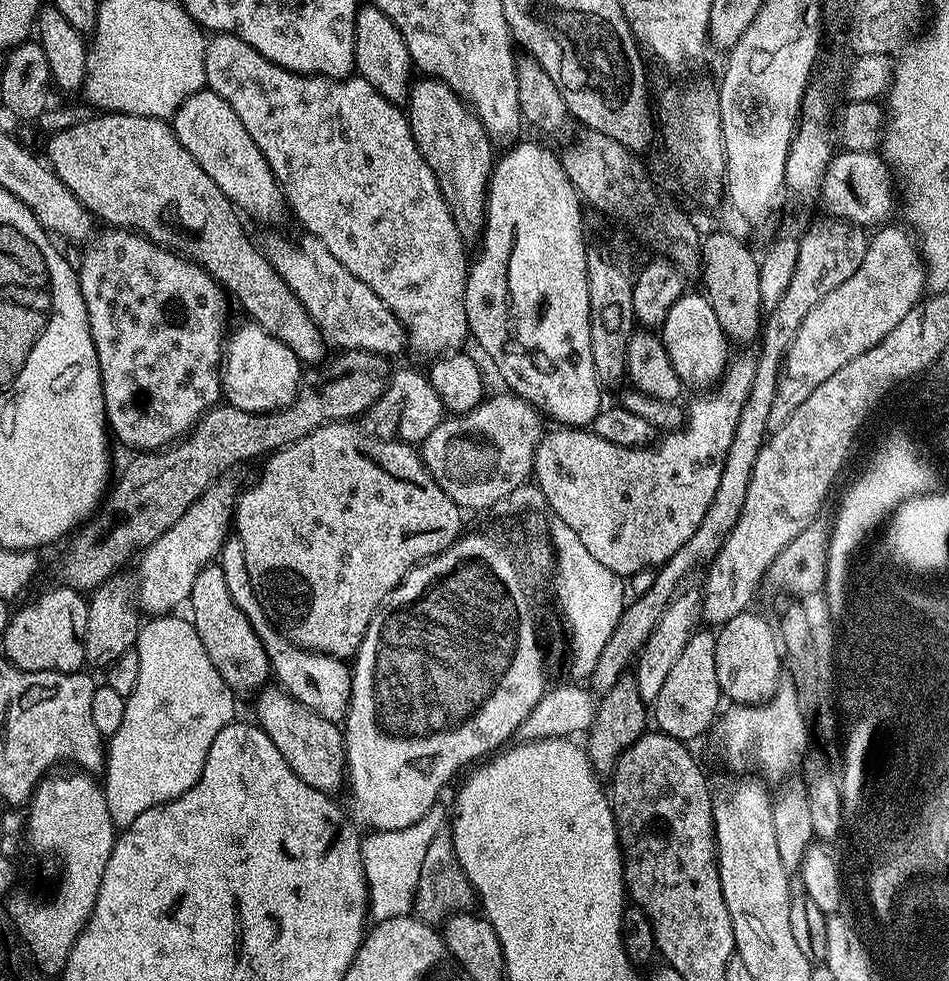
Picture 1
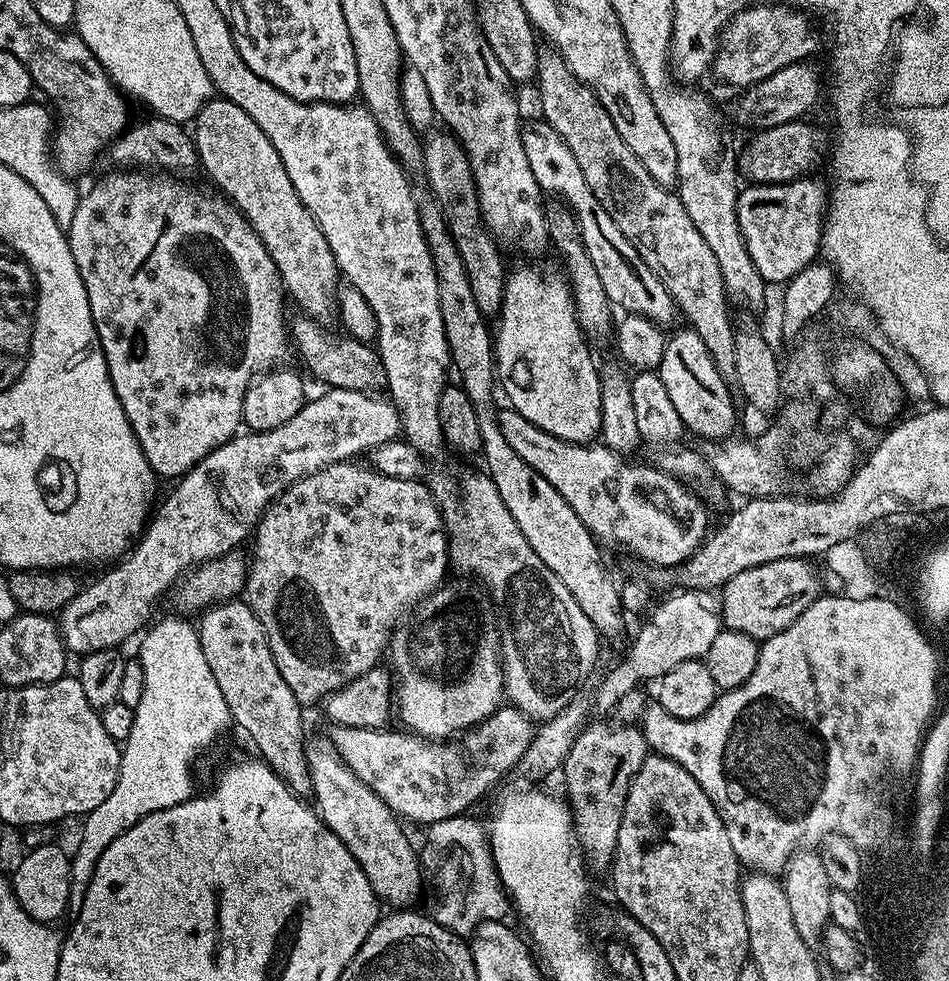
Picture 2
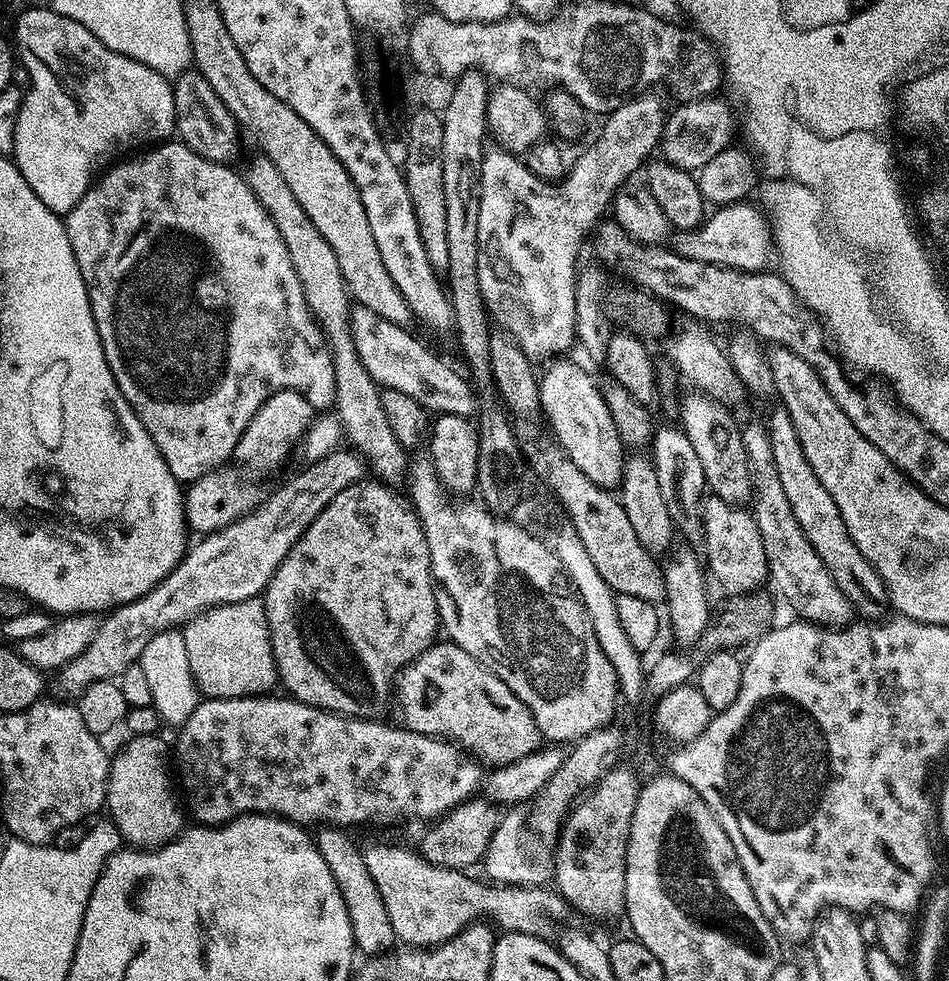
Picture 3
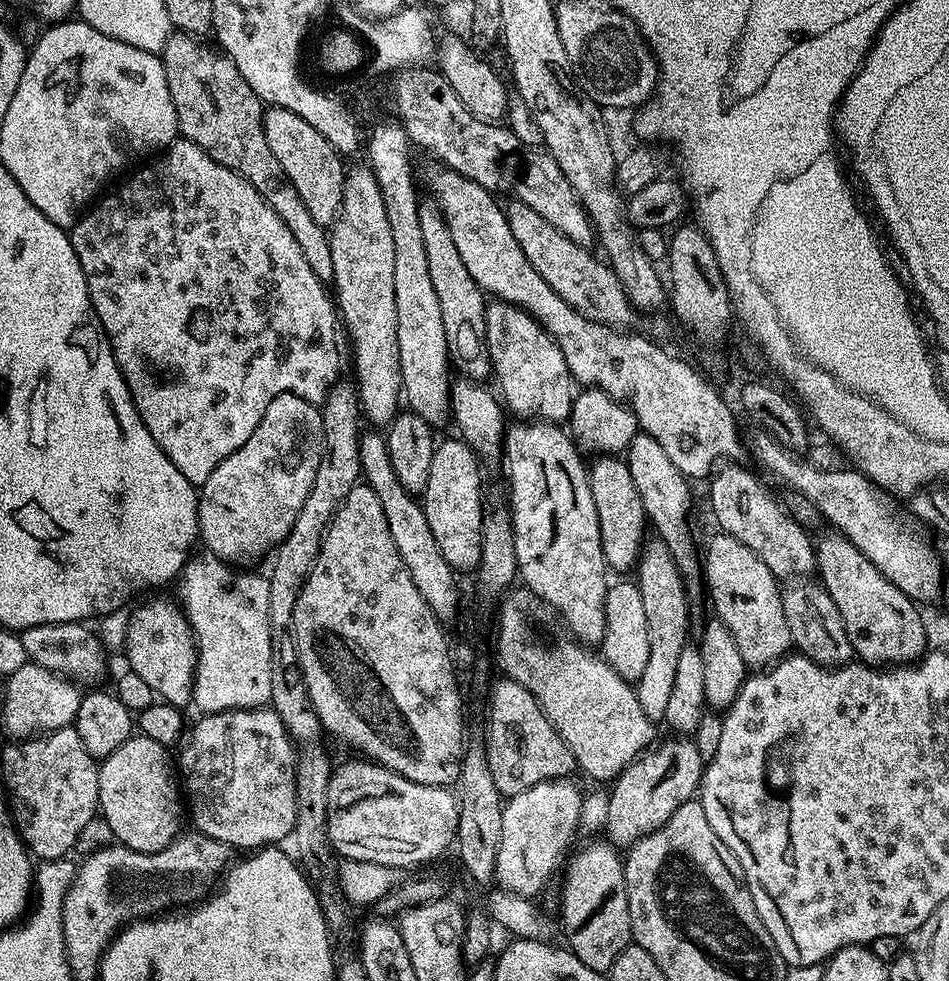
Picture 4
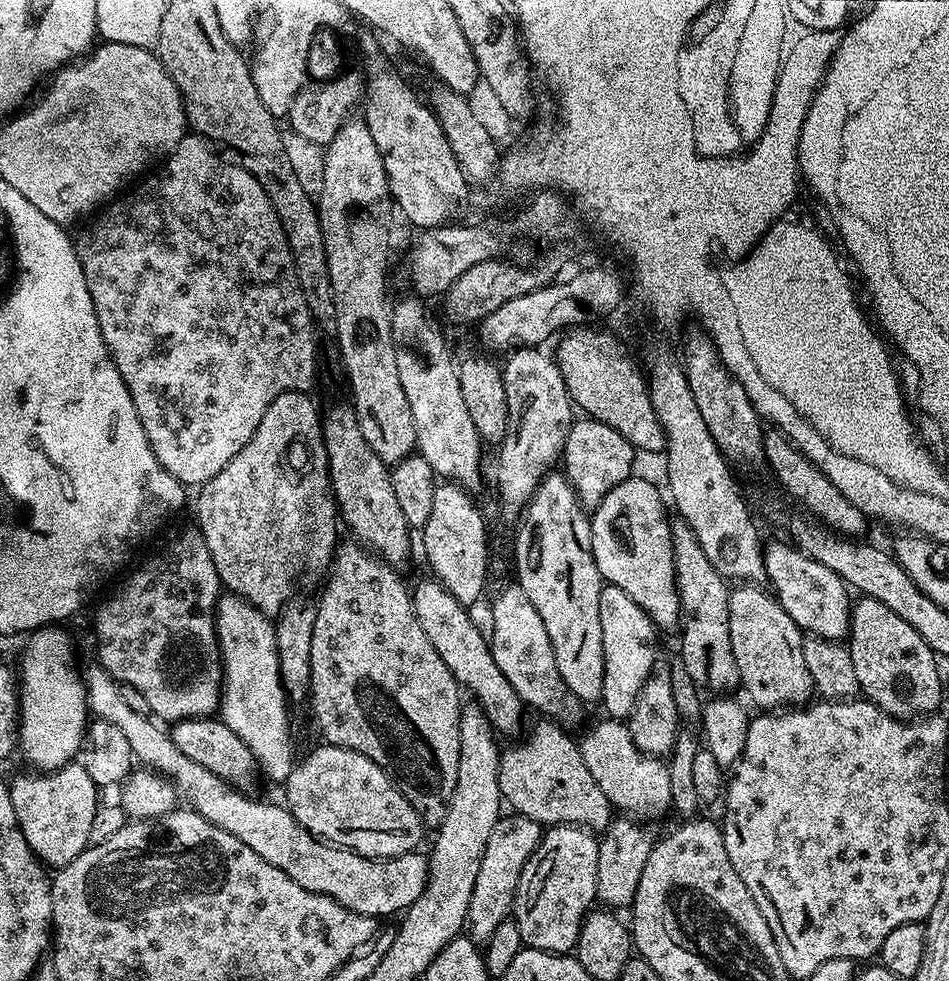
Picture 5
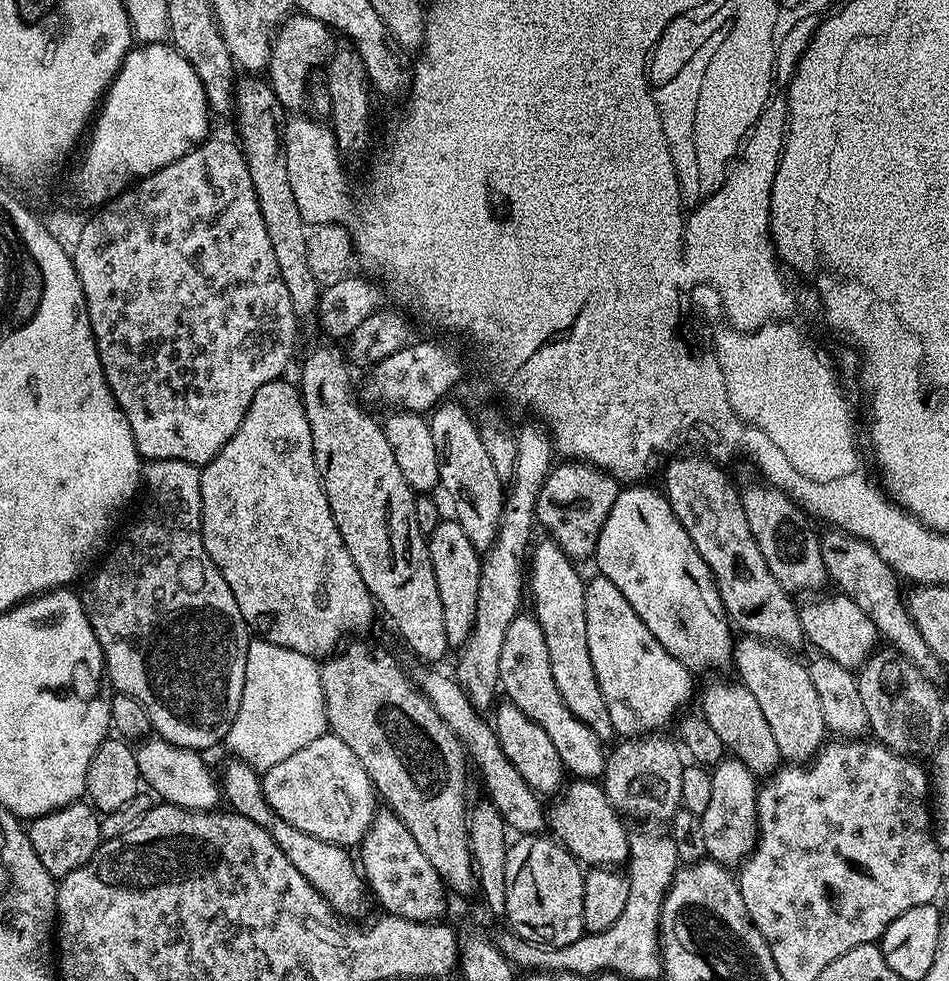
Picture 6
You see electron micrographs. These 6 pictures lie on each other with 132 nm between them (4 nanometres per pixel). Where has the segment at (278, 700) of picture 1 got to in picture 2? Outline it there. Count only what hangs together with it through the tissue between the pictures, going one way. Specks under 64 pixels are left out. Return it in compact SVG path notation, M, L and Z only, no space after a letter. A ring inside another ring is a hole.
M316 736L307 741L304 754L310 782L314 807L320 814L325 826L338 838L342 838L342 846L350 850L350 854L362 866L374 894L385 905L396 910L404 910L420 896L420 880L422 871L418 848L408 841L404 833L405 825L401 823L395 812L370 790L360 778L342 762L338 750L332 745L331 739Z

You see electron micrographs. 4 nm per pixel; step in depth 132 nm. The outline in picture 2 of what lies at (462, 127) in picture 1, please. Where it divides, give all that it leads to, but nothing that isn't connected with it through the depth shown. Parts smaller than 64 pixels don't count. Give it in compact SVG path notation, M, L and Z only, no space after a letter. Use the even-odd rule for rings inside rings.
M447 130L436 131L429 131L422 140L422 175L428 179L428 188L436 199L433 200L435 207L444 215L448 233L451 234L454 246L458 250L458 258L462 258L462 266L466 266L466 278L470 278L470 291L474 293L474 302L478 302L478 310L485 318L492 318L499 313L504 297L506 267L504 268L504 260L500 257L502 250L496 237L484 224L478 190L466 150L453 133Z

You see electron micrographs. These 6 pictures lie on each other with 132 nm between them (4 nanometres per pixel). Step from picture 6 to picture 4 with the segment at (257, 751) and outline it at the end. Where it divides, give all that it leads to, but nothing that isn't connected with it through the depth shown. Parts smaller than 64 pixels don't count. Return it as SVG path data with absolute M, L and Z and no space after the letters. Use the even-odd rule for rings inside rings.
M207 550L189 555L179 577L180 596L184 615L196 635L196 680L192 684L192 698L201 713L234 712L239 708L263 708L270 701L270 614L268 576L250 576L231 572L229 565Z

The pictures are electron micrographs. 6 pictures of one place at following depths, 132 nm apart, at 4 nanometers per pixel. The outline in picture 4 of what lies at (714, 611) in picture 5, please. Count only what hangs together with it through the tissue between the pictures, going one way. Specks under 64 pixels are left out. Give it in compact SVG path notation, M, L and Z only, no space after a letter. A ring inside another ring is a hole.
M637 434L630 442L626 453L626 463L630 470L630 478L634 478L634 486L638 490L638 498L642 498L644 515L650 521L651 527L652 524L656 527L655 535L666 542L666 546L670 550L670 554L674 558L674 562L684 580L691 582L695 576L697 579L701 575L702 568L698 563L696 540L692 537L692 524L688 521L688 515L692 512L692 492L688 489L688 484L690 484L689 477L681 474L678 466L674 466L674 462L670 462L670 457L662 451L662 446L658 446L658 442L654 442L654 438L643 434Z

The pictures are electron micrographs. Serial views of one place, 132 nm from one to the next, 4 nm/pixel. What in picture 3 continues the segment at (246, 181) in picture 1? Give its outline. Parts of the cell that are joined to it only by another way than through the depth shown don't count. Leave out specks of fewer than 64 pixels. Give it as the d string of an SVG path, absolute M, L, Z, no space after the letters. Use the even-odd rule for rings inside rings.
M256 154L248 164L246 179L258 202L262 202L266 214L270 214L274 226L278 226L278 234L282 234L282 242L286 242L286 250L290 250L290 262L294 262L294 270L298 270L298 282L302 282L308 308L328 341L336 387L334 415L342 425L347 443L364 457L371 473L376 474L381 483L401 485L407 477L408 454L390 430L390 418L386 418L386 410L382 410L381 389L358 358L356 340L352 336L350 297L342 270L338 270L338 257L334 255L334 250L330 250L330 242L326 242L314 222L310 222L298 198L294 198L290 186L286 186L286 178L278 174L278 166L274 166L270 158Z

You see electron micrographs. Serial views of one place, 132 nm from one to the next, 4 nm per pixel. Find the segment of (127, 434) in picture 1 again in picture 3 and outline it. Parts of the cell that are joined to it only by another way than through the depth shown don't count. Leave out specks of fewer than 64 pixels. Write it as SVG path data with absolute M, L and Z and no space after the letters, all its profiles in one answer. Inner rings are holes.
M183 142L172 143L157 143L149 147L152 149L145 156L133 155L128 158L133 160L128 160L125 164L113 163L93 183L88 193L66 213L64 229L68 232L78 270L82 274L82 282L88 291L90 310L94 314L106 362L126 402L130 402L134 414L142 422L146 434L154 438L158 454L166 458L170 474L174 474L181 485L187 486L207 472L227 465L235 457L238 442L246 426L250 426L250 418L258 414L262 402L270 399L275 392L297 392L302 394L302 398L306 398L306 402L312 404L313 409L328 410L333 407L336 387L328 341L308 308L302 282L298 282L298 270L294 270L294 262L290 262L290 250L286 250L286 242L282 242L278 226L274 226L270 214L266 214L262 202L258 202L258 198L250 190L247 179L241 173L239 176L228 164L202 158Z

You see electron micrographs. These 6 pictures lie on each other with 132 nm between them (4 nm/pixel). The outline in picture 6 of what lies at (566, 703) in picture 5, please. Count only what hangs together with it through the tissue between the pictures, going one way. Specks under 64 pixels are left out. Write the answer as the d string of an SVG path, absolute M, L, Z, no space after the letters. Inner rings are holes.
M521 614L510 622L506 629L506 639L502 642L502 658L500 659L499 687L506 695L507 703L518 706L526 718L534 718L542 730L554 742L558 749L558 758L562 758L564 771L569 777L577 780L599 781L604 774L606 744L586 726L570 714L566 702L562 702L562 694L558 694L558 685L554 682L554 673L550 670L550 650L546 650L546 638L542 638L542 626L535 615Z

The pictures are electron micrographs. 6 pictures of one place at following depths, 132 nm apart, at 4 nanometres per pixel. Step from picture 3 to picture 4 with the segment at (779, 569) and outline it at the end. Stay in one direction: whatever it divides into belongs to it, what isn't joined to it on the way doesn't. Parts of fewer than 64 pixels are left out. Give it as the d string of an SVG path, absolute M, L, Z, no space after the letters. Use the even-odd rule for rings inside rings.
M800 578L785 583L780 594L782 614L786 614L786 626L790 626L790 638L795 651L823 668L840 668L843 664L853 663L850 638L846 638L846 626L842 626L842 614L838 614L834 598L830 598L823 584L812 582L808 578Z

